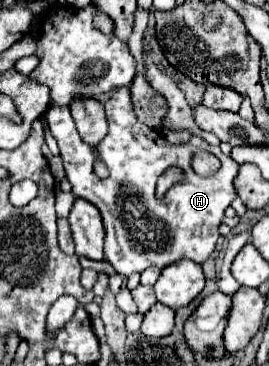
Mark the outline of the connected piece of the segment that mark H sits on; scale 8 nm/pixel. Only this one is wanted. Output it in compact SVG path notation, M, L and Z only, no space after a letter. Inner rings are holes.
M117 88L111 98L105 104L105 118L109 124L109 132L107 138L103 138L103 142L97 146L97 152L91 150L85 142L81 142L77 130L75 130L75 122L71 118L69 106L53 106L49 108L49 112L45 114L49 128L53 132L53 136L57 138L59 150L61 150L61 158L63 158L63 166L65 166L65 174L73 186L73 192L79 198L89 200L93 206L99 208L101 218L103 218L103 226L105 226L105 260L123 276L129 276L133 272L143 272L145 268L157 266L157 268L165 268L169 264L175 264L179 260L193 260L197 264L203 264L215 250L217 238L219 238L219 222L223 218L225 208L231 204L231 200L235 198L235 188L233 188L233 178L237 176L237 162L233 162L231 156L225 156L221 152L219 146L211 146L207 144L203 138L199 136L191 136L191 140L187 144L169 144L165 140L165 136L149 126L145 126L143 122L137 120L135 110L133 110L133 102L131 102L131 94L129 88ZM195 148L207 148L213 150L215 156L219 156L221 160L221 168L213 174L213 176L197 176L191 168L191 156L195 152ZM95 156L101 156L103 162L107 164L109 176L107 178L99 178L93 170L93 162ZM171 166L177 166L185 178L177 184L173 184L165 196L159 200L155 196L155 184L157 178Z

